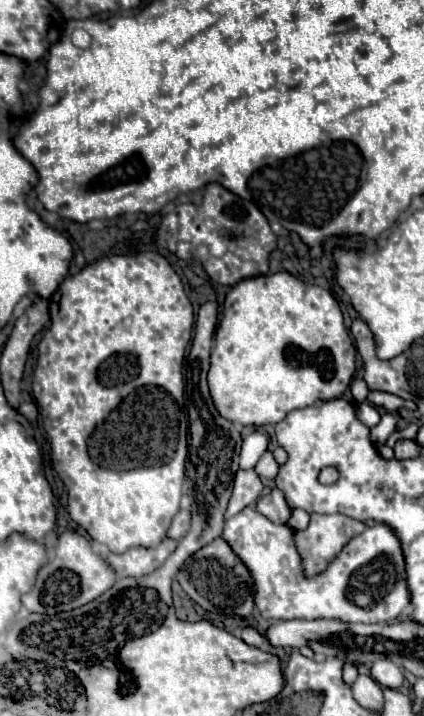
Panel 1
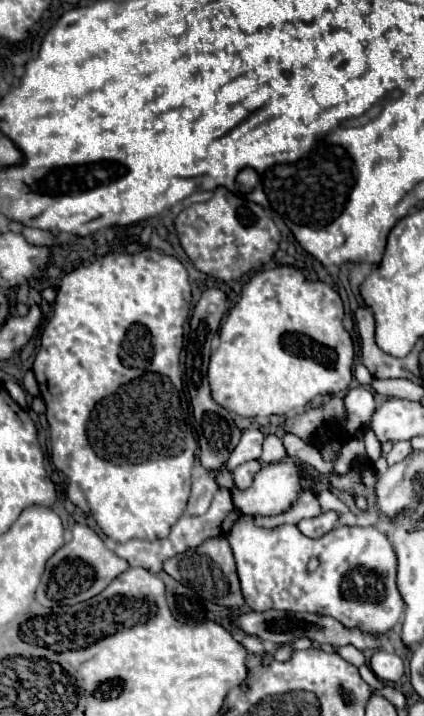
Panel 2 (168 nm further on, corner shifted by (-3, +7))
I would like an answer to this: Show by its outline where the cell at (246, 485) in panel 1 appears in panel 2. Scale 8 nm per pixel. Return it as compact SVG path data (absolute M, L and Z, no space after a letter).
M247 461L247 463L239 465L237 469L233 469L233 479L235 479L237 489L241 489L241 491L249 489L251 483L253 483L255 473L257 473L259 469L261 469L261 463L259 463L259 461Z

